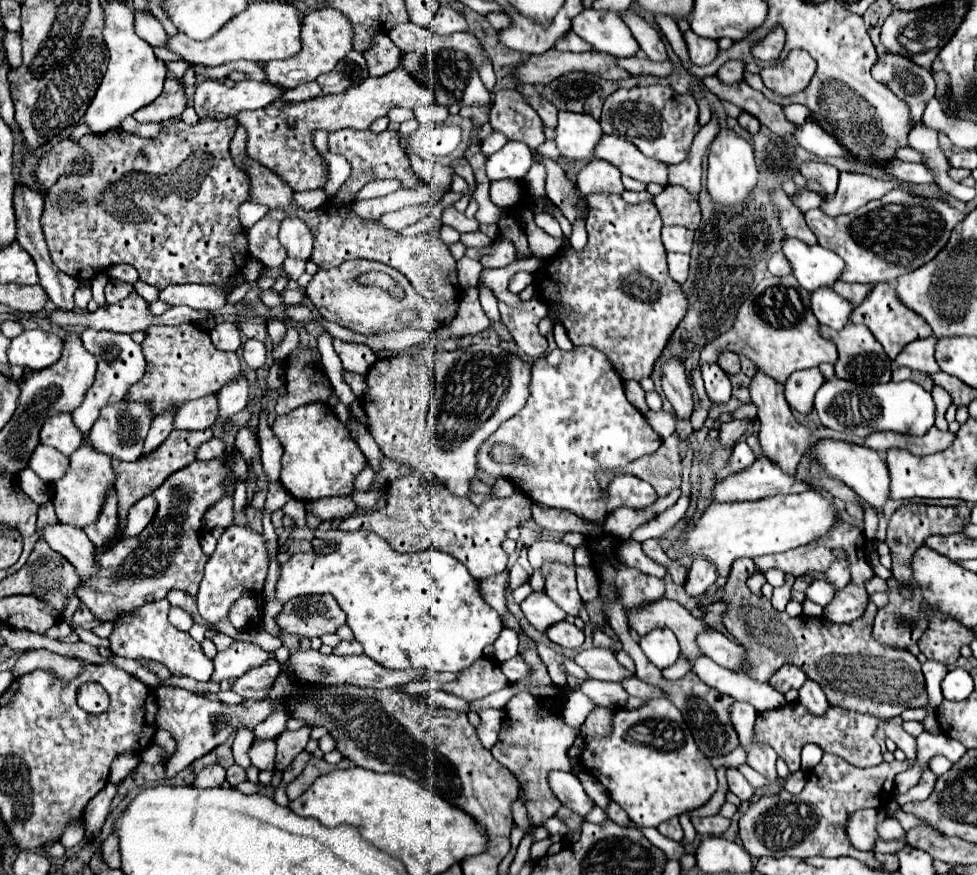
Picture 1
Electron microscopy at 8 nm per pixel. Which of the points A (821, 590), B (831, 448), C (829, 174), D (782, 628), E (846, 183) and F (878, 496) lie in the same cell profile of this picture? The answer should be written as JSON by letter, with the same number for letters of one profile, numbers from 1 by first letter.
{"A":1,"B":2,"C":3,"D":4,"E":5,"F":2}

